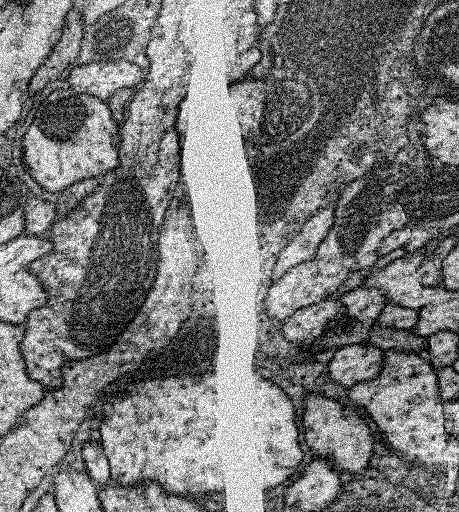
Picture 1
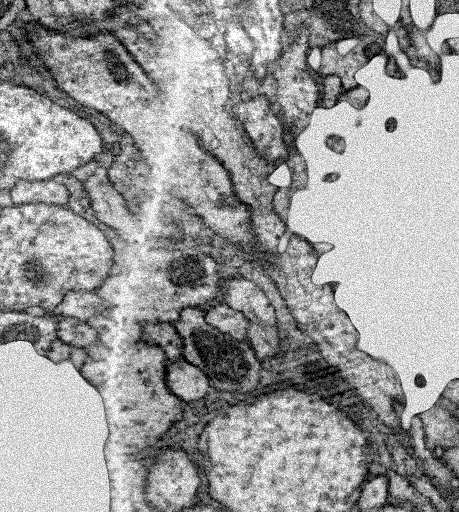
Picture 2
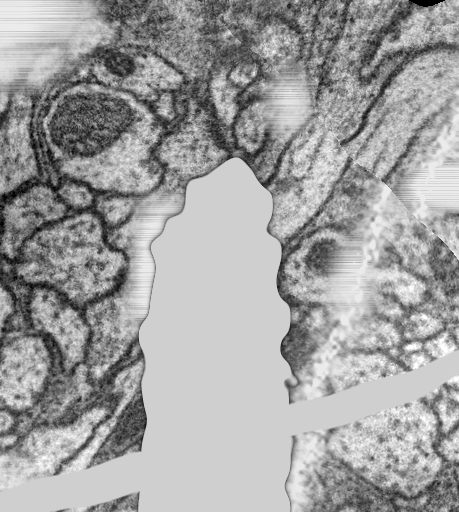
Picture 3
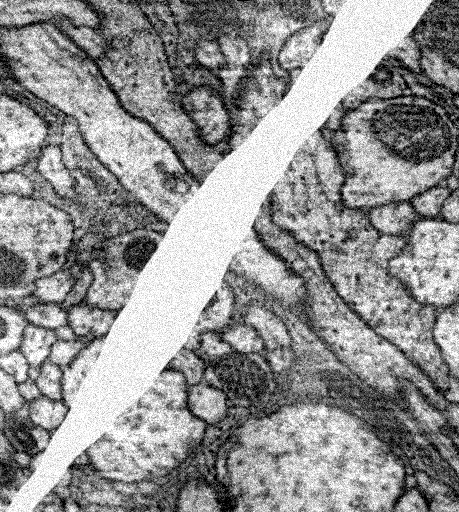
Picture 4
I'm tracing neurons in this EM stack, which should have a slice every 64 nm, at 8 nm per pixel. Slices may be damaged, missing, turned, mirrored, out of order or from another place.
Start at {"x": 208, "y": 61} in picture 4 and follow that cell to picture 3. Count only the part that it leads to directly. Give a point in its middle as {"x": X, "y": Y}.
{"x": 244, "y": 72}

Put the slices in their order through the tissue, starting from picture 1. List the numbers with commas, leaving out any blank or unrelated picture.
1, 2, 4, 3

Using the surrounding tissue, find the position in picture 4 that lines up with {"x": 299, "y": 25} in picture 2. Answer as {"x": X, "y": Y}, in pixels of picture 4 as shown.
{"x": 263, "y": 23}

